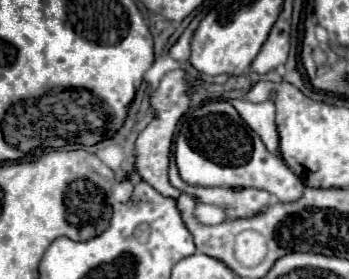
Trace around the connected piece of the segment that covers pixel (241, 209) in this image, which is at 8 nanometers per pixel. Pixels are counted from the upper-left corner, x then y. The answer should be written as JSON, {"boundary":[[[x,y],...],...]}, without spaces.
{"boundary":[[[176,169],[168,171],[170,183],[188,195],[194,195],[200,203],[212,203],[224,211],[230,211],[230,219],[240,219],[240,217],[252,217],[262,213],[270,203],[266,191],[256,191],[256,189],[242,189],[242,191],[232,191],[226,187],[192,187],[184,183],[178,175]]]}

